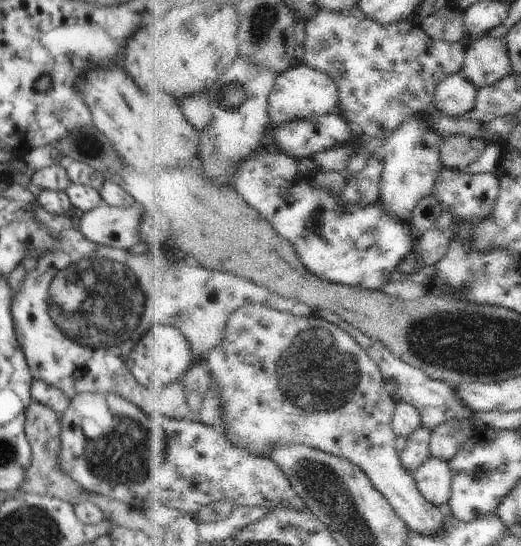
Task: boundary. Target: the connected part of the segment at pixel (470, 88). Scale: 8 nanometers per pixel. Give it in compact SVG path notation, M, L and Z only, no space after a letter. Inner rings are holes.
M460 72L438 86L435 103L443 115L460 119L476 108L478 96L478 86Z

